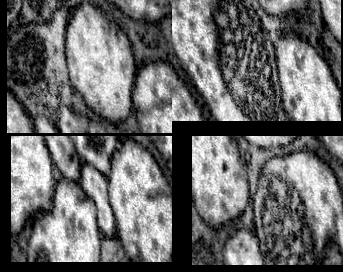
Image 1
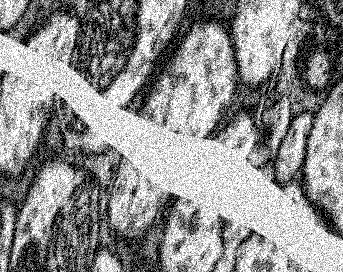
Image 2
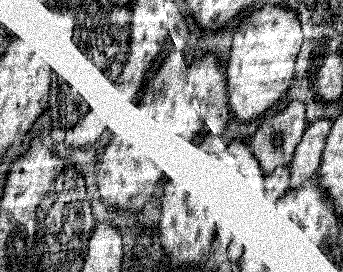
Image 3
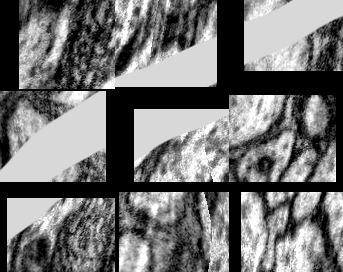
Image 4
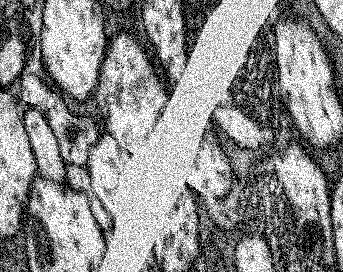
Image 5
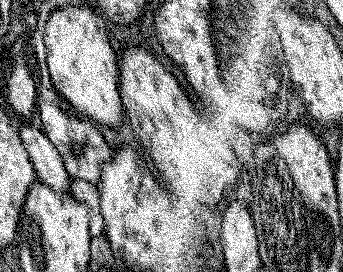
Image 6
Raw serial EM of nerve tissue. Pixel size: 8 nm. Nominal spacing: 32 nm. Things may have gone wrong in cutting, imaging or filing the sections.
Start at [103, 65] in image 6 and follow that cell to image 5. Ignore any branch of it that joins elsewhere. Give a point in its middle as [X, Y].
[73, 38]

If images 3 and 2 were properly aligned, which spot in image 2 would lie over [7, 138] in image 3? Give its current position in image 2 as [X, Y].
[20, 147]

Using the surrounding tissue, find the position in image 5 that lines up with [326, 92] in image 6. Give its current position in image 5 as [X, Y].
[312, 102]

